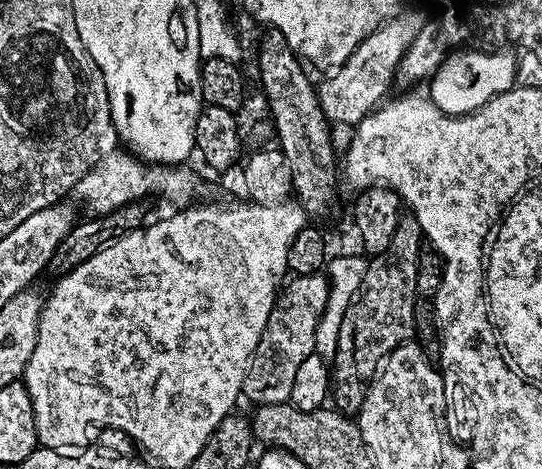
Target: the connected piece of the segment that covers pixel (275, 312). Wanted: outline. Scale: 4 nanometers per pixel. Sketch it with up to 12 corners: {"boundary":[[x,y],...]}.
{"boundary":[[324,274],[279,289],[244,372],[243,399],[289,403],[316,350]]}

